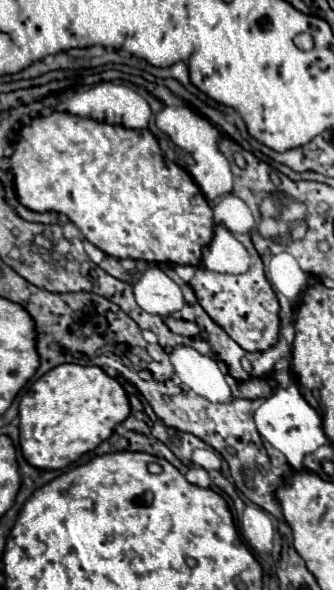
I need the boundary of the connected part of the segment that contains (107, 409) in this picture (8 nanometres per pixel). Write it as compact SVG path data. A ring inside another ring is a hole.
M60 364L38 378L20 400L22 454L34 468L62 470L104 442L128 414L130 402L124 388L98 366Z

